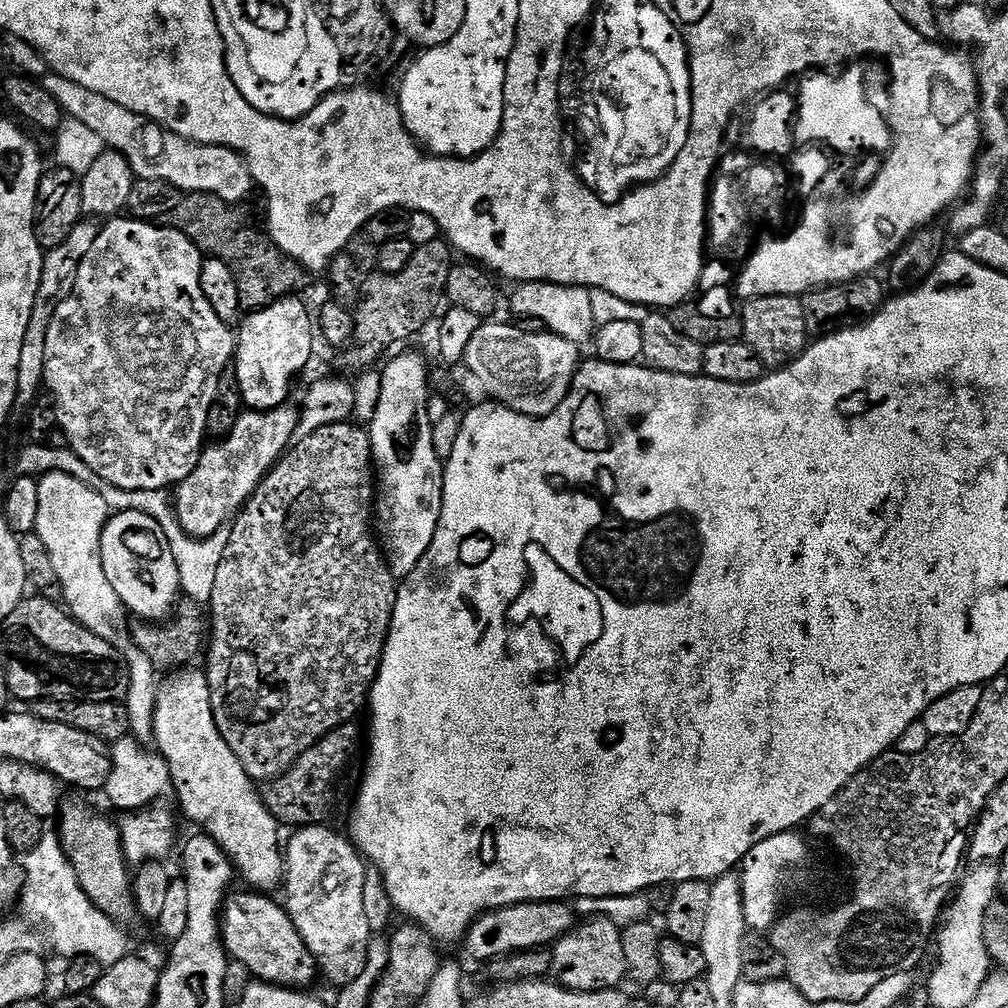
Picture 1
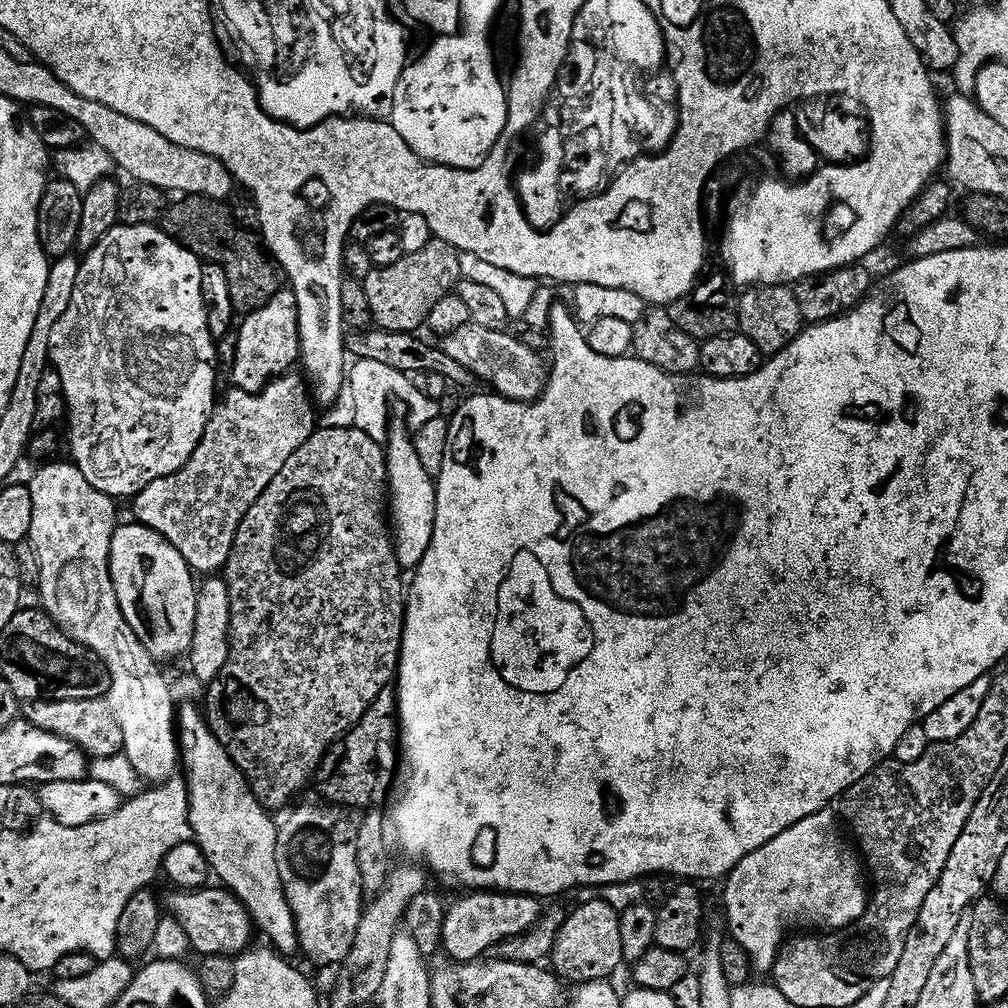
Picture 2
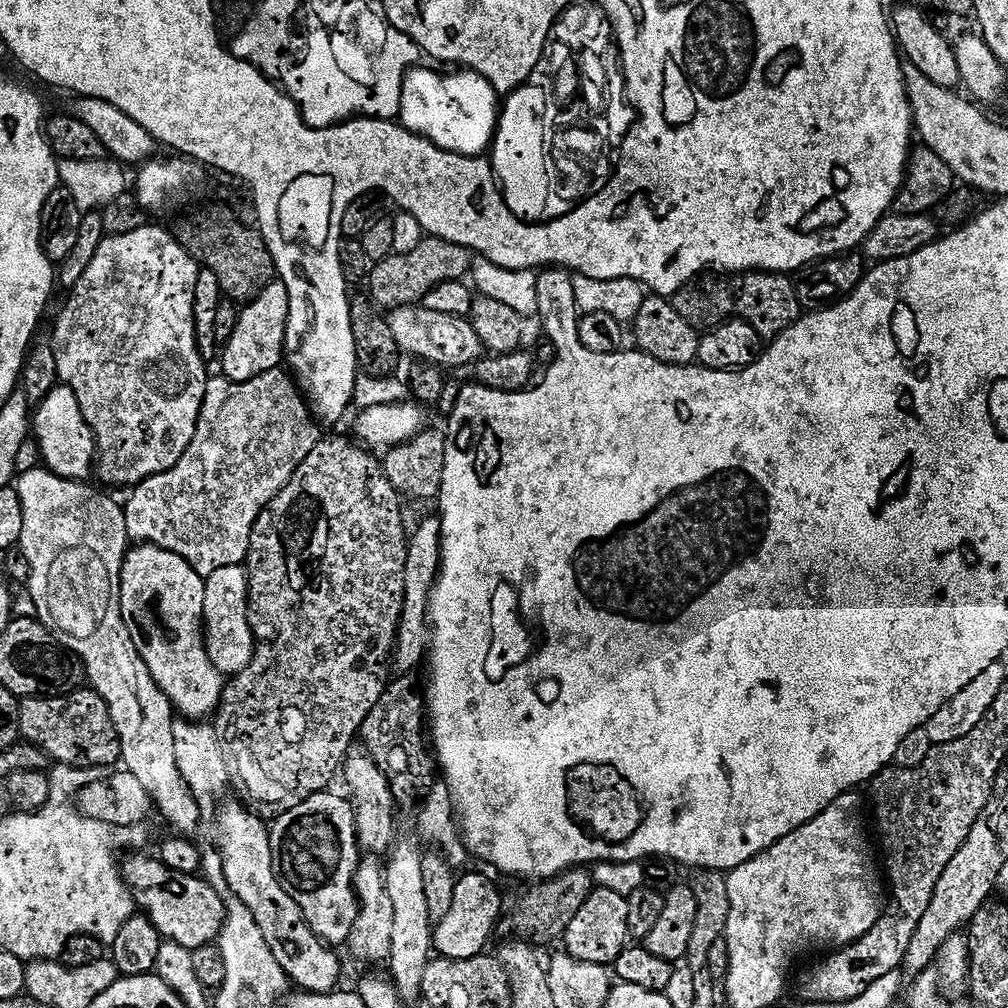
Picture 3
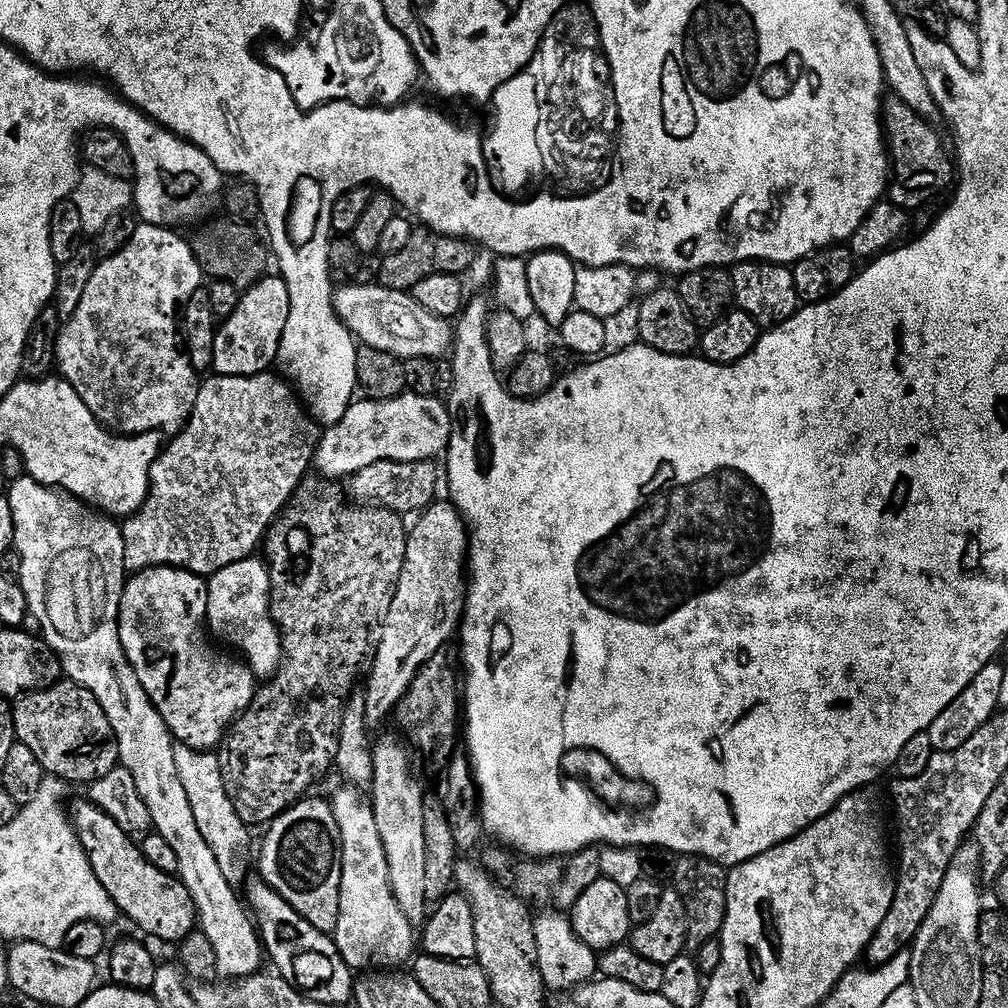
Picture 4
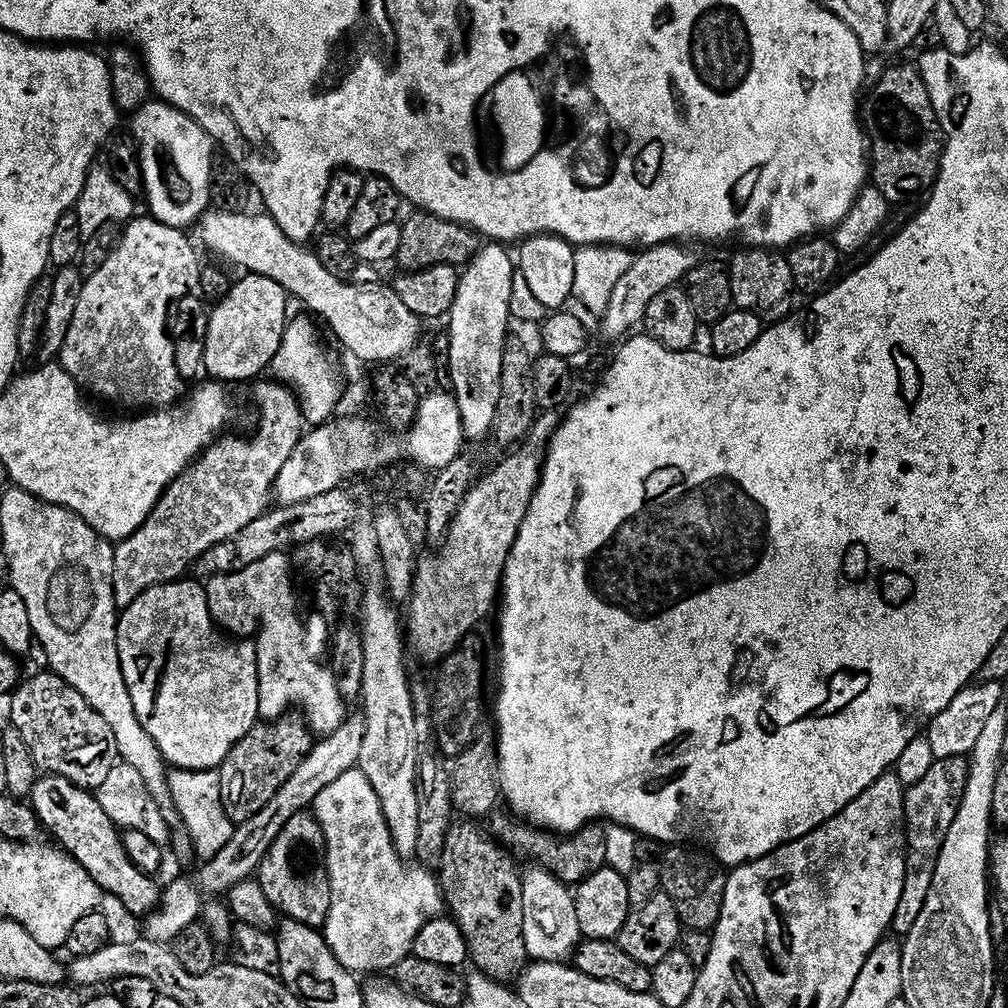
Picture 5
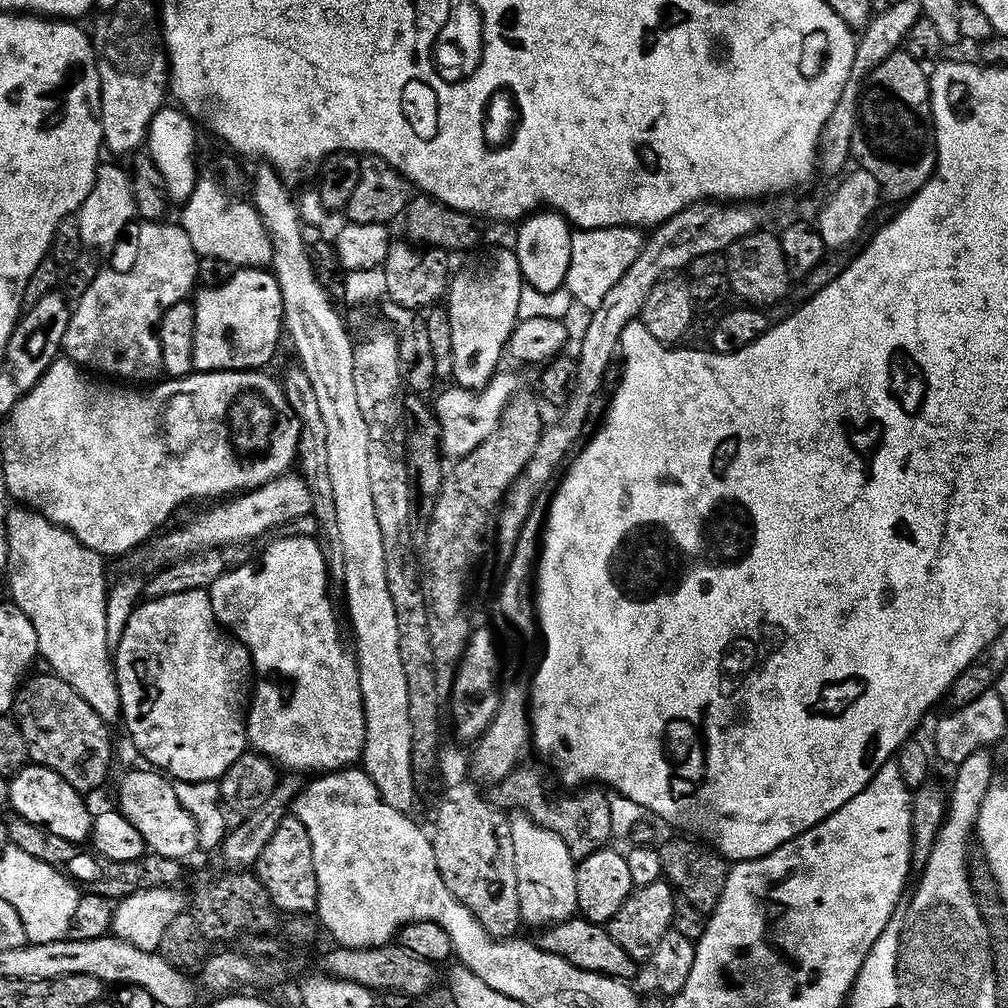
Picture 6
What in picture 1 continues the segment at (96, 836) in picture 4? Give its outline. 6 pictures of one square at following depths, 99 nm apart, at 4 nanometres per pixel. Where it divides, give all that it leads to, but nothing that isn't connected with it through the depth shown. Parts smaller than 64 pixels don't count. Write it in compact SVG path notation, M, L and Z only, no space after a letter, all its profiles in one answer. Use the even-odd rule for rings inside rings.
M256 890L233 891L224 901L222 909L222 923L220 935L224 942L224 950L232 960L242 962L252 972L257 981L278 984L281 988L295 988L297 990L311 989L311 984L318 980L318 969L314 954L302 942L302 934L294 926L287 907L279 899L271 900L271 895L261 894Z

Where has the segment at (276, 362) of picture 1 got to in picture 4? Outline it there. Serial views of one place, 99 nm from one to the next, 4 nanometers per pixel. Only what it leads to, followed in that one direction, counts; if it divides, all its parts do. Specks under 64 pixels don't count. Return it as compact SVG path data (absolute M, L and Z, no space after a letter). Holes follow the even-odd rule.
M268 274L253 288L247 289L236 304L236 309L228 316L228 321L216 329L214 342L214 362L212 368L218 376L257 376L259 372L269 371L276 364L276 355L286 330L286 318L290 318L290 290L279 275Z

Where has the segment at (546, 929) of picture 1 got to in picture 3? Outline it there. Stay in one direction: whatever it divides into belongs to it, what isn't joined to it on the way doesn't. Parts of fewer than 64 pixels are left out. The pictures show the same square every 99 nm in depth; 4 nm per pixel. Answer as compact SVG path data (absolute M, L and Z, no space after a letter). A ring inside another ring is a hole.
M482 873L461 875L454 886L454 899L446 918L434 925L435 951L446 960L465 960L481 955L485 951L484 943L491 938L503 908L504 900L499 890Z

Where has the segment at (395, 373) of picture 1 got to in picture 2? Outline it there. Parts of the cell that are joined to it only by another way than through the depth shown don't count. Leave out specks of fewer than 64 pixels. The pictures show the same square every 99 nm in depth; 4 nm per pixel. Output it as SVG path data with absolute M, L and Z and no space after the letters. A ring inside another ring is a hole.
M403 417L396 418L389 423L388 439L385 445L390 532L400 567L410 572L421 564L433 538L434 518L437 512L436 485L433 477L422 466L407 421Z

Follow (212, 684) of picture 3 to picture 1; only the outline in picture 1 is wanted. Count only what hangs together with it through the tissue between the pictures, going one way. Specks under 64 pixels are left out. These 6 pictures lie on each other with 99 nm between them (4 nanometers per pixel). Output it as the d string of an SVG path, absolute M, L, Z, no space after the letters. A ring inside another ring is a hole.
M116 512L109 515L102 530L102 566L121 604L141 621L163 621L175 609L181 595L178 566L163 530L148 514Z

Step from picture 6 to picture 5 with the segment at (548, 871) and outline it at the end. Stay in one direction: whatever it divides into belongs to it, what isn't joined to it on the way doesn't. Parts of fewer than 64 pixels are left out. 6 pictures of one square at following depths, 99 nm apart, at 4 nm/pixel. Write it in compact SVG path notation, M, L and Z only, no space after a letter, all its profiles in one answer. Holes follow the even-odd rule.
M532 866L522 876L522 930L529 957L541 964L571 961L582 939L573 889L539 866Z

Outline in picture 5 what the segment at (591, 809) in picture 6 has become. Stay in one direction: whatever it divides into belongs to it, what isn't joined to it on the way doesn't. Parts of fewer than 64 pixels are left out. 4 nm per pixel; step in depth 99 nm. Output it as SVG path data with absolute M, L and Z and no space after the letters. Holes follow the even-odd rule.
M520 818L511 819L497 822L494 831L496 843L512 854L529 852L539 867L555 874L563 884L575 886L590 878L590 874L606 867L606 834L599 823L588 824L574 833L560 835L535 827Z

